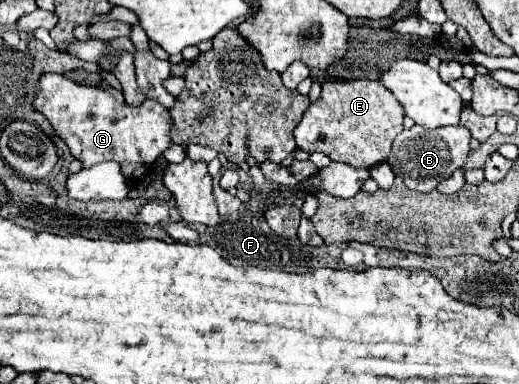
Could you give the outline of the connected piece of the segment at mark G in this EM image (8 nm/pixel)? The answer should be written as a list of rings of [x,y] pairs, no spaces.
[[[42,74],[36,88],[36,98],[32,100],[32,108],[52,124],[54,132],[66,142],[70,154],[80,160],[82,166],[94,166],[104,160],[114,160],[120,164],[122,174],[132,182],[142,180],[150,166],[156,162],[156,158],[172,146],[170,112],[156,100],[144,100],[140,106],[128,106],[122,92],[116,88],[100,90],[92,86],[80,86],[60,74]]]

